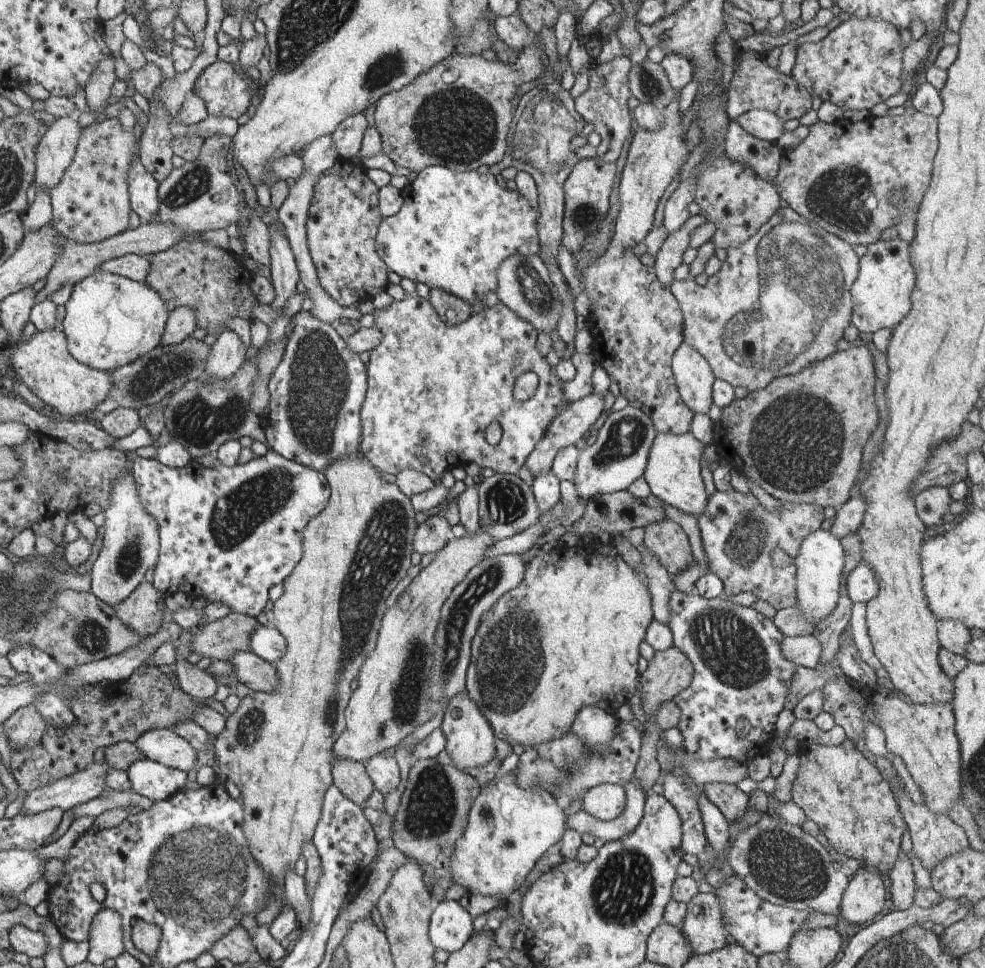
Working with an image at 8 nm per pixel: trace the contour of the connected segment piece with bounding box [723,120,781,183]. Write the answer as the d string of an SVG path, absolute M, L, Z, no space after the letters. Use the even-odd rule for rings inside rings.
M731 120L726 128L723 150L731 161L749 167L763 180L773 182L781 156L781 150L775 142L758 139Z

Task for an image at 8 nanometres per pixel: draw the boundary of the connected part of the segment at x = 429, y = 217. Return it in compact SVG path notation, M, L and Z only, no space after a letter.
M433 165L420 170L415 179L407 184L406 189L402 192L402 205L397 214L393 216L382 218L381 227L377 232L377 253L381 257L382 261L386 263L387 268L392 270L400 276L400 278L408 278L411 282L421 282L425 284L429 289L439 289L461 300L464 300L469 306L473 302L479 302L483 300L483 296L487 292L493 292L496 290L496 270L502 260L505 260L511 255L519 253L523 256L535 255L538 252L538 234L536 233L536 222L538 221L538 209L533 208L529 201L517 190L511 190L507 188L499 187L499 184L495 181L495 177L491 173L479 174L477 171L465 171L464 173L458 173L452 171L450 167L443 165Z

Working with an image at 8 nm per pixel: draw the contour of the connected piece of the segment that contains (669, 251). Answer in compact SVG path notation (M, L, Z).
M692 215L673 232L670 232L661 243L657 254L654 256L655 263L652 266L656 279L666 287L674 279L674 270L681 264L683 252L688 248L690 234L697 227L706 222L703 215Z

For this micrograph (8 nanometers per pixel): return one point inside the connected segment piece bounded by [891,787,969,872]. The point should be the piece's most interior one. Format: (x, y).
(934, 837)

